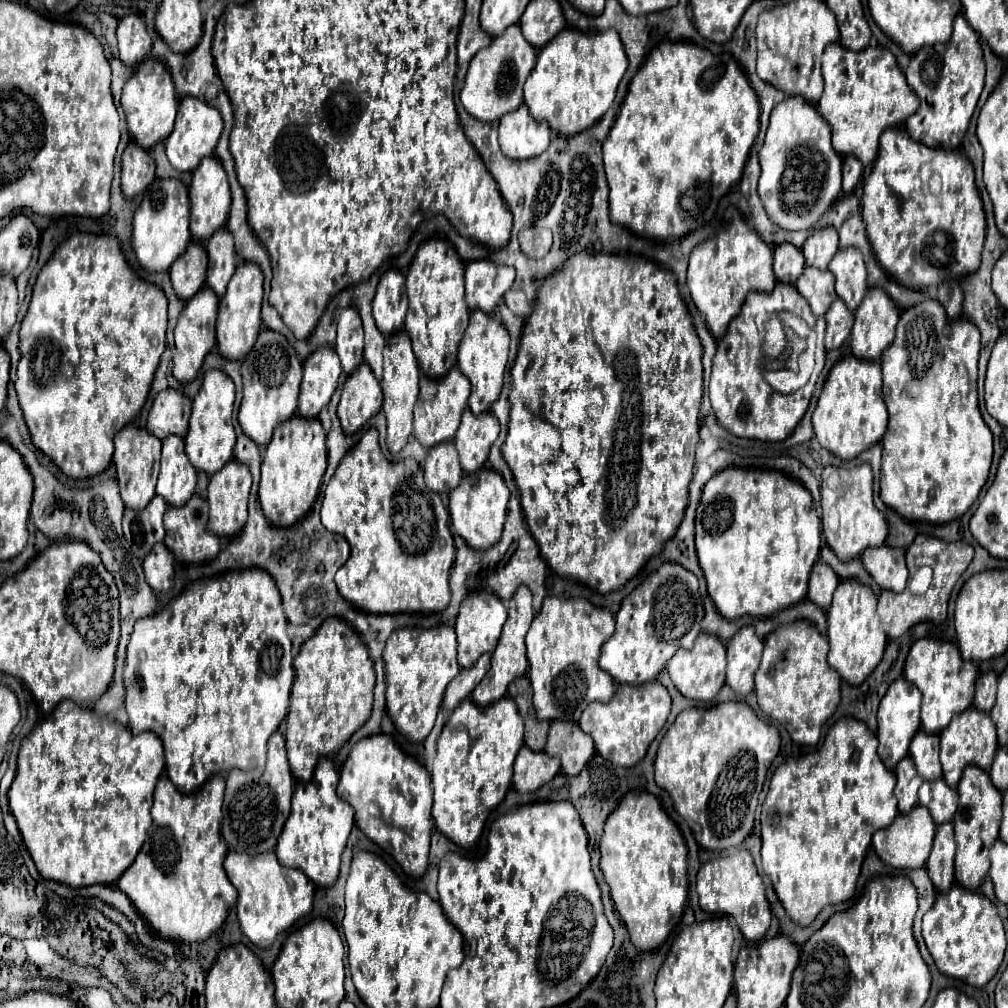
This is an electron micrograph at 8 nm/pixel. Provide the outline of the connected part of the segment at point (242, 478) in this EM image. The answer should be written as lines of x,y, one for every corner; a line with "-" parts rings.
234,459
210,477
210,485
208,485
208,505
210,505
208,531
210,533
214,533
218,537
224,537
224,539
232,539
242,531
242,527
246,523
246,517
248,517
250,485
252,485
250,469
242,467
242,463
234,461

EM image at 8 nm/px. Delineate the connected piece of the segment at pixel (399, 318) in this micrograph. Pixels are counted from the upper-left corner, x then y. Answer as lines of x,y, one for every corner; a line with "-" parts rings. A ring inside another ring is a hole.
392,269
382,275
372,307
374,307
376,327
382,331
382,335
394,335
404,329
408,303
406,303
404,275
400,271

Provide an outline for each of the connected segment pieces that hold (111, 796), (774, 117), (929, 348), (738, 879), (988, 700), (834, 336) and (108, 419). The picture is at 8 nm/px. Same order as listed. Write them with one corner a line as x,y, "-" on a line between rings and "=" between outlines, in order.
66,699
62,701
54,713
44,719
40,725
36,725
32,729
32,733
22,741
22,749
20,749
20,755
18,755
18,773
14,777
14,783
12,787
8,789
8,801
10,801
10,811
20,827
20,833
22,833
22,839
26,843
26,849
30,853
30,857
34,859
40,875
44,879
50,879
50,881
58,881
58,883
64,883
68,887
88,887
88,885
98,885
98,883
106,883
106,885
112,885
130,865
132,861
136,859
142,843
144,843
144,837
146,837
146,831
152,823
152,817
150,817
150,807
152,807
152,791
156,787
156,781
164,769
164,747
162,747
162,741
158,739
158,735
154,733
142,733
142,735
132,735
130,729
126,729
124,725
120,725
118,721
112,721
112,719
102,719
98,715
94,715
94,711
88,711
88,709
82,709
78,707
74,701
=
786,97
770,115
760,155
760,201
772,223
786,231
812,229
842,191
842,157
830,145
830,125
802,97
=
922,301
918,307
910,307
910,311
902,311
898,321
898,331
894,343
884,351
882,355
882,381
883,398
888,407
890,423
886,429
886,435
882,439
882,471
880,471
880,499
894,509
900,517
906,517
908,521
926,521
926,523
948,523
952,519
962,517
968,507
978,499
980,489
984,487
990,465
992,465
992,433
988,425
984,423
980,409
978,409
978,393
976,393
976,379
978,379
978,357
980,357
980,331
974,323
970,323
966,317
948,321
946,313
942,311
942,305
934,301
=
740,849
740,851
730,853
726,857
718,857
718,859
704,863
698,871
696,891
700,895
702,911
706,911
706,913
726,913
726,915
734,917
742,935
748,941
756,941
768,931
772,913
770,913
770,905
768,905
768,899
766,899
766,893
764,893
762,879
756,871
756,865
754,865
750,851
=
994,671
984,673
978,681
976,681
976,695
974,695
974,707
978,711
988,713
994,703
996,703
996,693
998,693
998,677
=
836,299
824,317
826,317
826,349
828,351
838,349
850,337
854,323
852,313
846,309
842,299
=
76,233
70,239
66,239
56,251
54,255
48,259
48,263
42,267
36,285
34,285
34,293
32,293
32,301
28,307
28,313
22,321
20,327
20,361
18,361
18,369
16,369
16,393
18,393
18,401
20,401
20,409
24,415
24,421
28,425
32,443
36,449
40,449
44,455
48,455
60,469
64,475
74,477
74,479
84,479
84,477
94,477
100,475
110,463
112,463
112,453
114,453
114,433
120,431
124,425
128,425
144,407
148,393
150,393
150,385
154,379
154,371
160,363
160,357
166,349
166,295
164,291
158,291
158,287
138,279
132,269
128,267
124,253
120,251
120,243
116,237
110,235
92,235
92,233

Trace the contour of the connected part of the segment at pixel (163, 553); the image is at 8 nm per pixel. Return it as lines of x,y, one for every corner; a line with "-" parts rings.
158,543
150,555
144,559
144,573
146,573
146,583
152,587
156,595
166,593
174,587
174,557
170,551
166,551
164,543

